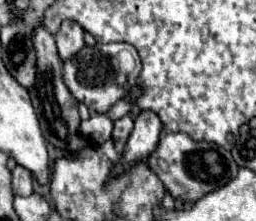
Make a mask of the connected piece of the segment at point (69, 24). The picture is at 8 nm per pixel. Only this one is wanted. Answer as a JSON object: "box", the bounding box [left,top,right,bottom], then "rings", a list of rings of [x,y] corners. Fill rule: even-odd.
{"box":[55,21,85,61],"rings":[[[63,21],[59,33],[55,35],[55,41],[57,41],[59,57],[63,61],[71,59],[85,45],[83,43],[83,29],[77,23],[73,23],[73,21]]]}

